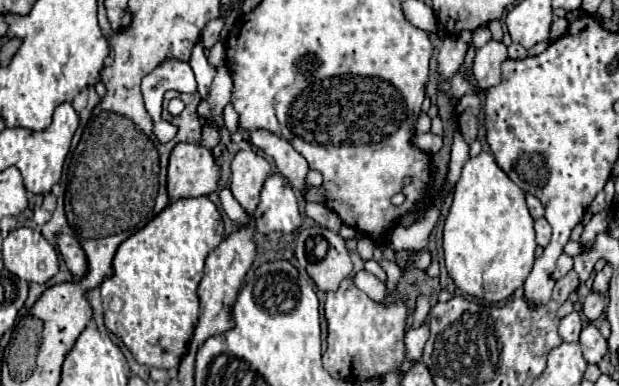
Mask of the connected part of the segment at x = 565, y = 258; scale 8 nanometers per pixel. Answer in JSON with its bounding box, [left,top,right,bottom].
[554,254,572,280]

